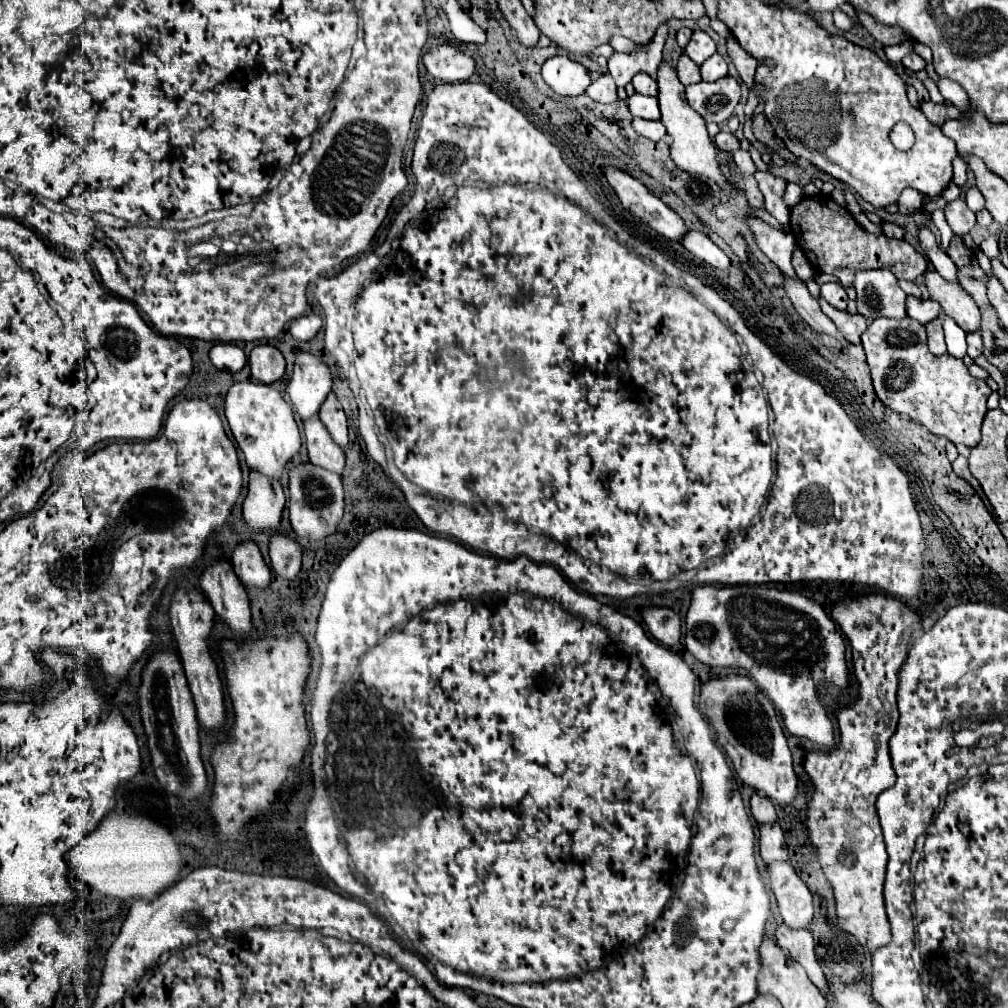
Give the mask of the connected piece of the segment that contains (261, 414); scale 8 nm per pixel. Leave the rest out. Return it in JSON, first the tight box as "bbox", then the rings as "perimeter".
{"bbox":[224,380,300,478],"perimeter":[[[256,380],[234,382],[226,394],[224,414],[240,450],[246,456],[248,466],[270,478],[280,478],[288,458],[300,450],[298,424],[294,420],[292,408],[282,398],[282,394],[276,388]]]}

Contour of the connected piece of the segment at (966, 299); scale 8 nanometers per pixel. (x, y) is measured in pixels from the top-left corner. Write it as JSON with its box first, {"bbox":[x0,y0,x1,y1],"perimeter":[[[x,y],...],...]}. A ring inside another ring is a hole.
{"bbox":[924,270,980,332],"perimeter":[[[936,270],[924,272],[924,284],[930,298],[940,302],[946,316],[950,316],[964,332],[976,332],[980,326],[980,312],[972,296],[968,296],[958,282],[944,280]]]}

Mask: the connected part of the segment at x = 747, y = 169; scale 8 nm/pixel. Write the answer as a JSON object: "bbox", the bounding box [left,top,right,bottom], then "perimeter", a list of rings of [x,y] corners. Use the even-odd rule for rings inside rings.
{"bbox":[732,149,756,175],"perimeter":[[[739,149],[732,154],[733,160],[738,166],[740,172],[746,175],[752,175],[756,172],[756,166],[749,152]]]}

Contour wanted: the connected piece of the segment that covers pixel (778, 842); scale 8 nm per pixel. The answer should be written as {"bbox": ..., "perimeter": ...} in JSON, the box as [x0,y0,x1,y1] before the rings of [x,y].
{"bbox":[758,824,788,864],"perimeter":[[[758,824],[760,830],[760,856],[766,864],[776,860],[788,860],[788,848],[784,844],[784,834],[780,824]]]}

